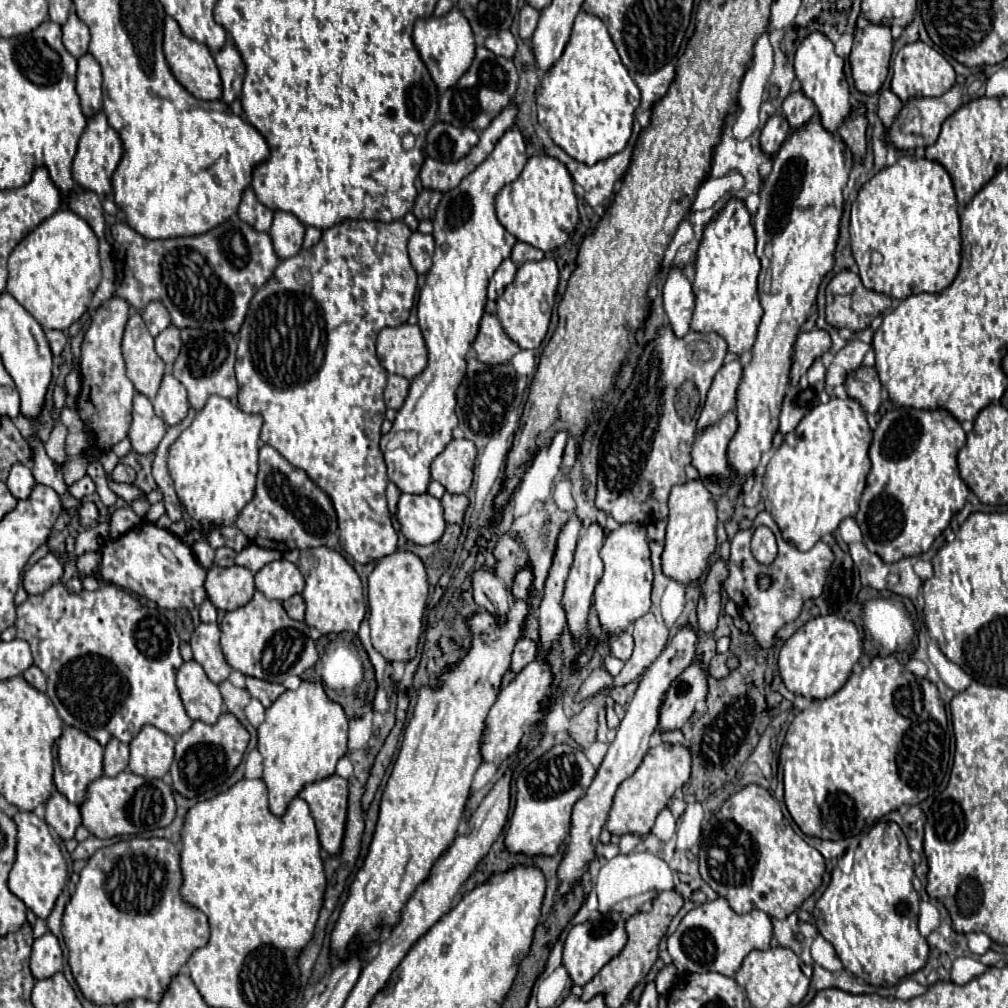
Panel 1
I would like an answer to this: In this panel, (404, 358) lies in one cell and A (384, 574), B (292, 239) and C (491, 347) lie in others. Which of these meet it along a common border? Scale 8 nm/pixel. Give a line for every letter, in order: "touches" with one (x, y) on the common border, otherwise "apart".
A: apart
B: apart
C: apart

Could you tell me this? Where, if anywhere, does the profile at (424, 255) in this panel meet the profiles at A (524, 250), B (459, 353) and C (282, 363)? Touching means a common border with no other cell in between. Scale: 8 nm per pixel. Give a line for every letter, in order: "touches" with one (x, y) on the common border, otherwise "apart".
A: apart
B: touches (433, 253)
C: touches (408, 255)

